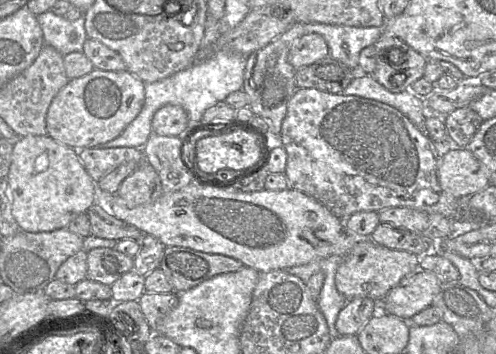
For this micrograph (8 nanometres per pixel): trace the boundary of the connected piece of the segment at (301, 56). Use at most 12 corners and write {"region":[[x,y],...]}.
{"region":[[322,35],[298,38],[289,53],[297,70],[329,56]]}

